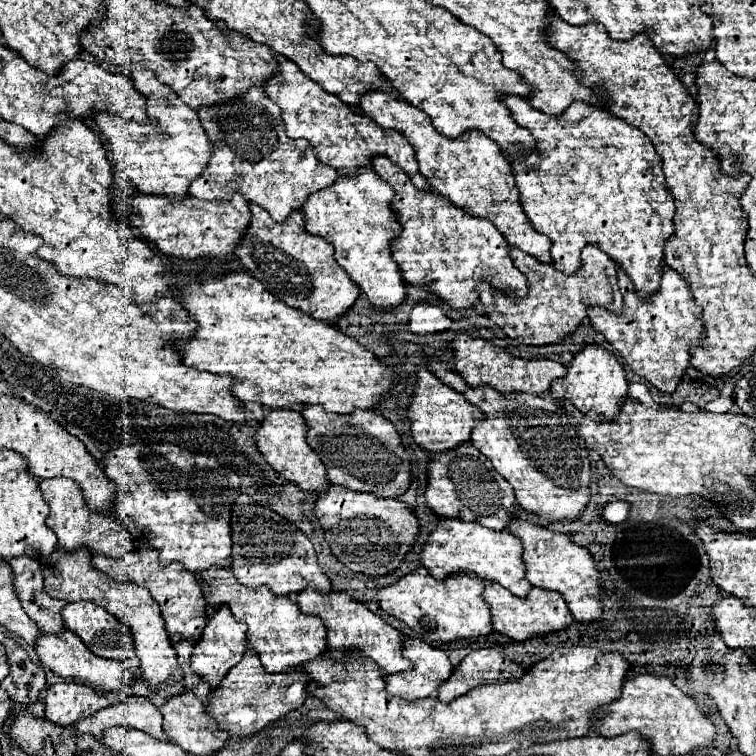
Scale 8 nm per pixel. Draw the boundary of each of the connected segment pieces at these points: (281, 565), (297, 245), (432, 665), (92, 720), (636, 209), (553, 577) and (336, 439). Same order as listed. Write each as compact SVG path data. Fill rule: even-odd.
M297 531L297 535L289 535L289 555L285 555L285 559L277 559L277 563L249 563L245 555L237 555L237 559L233 559L231 563L231 571L241 585L251 589L265 585L277 597L287 597L291 593L301 593L305 589L315 589L321 595L327 595L331 591L331 581L319 567L311 541L305 535L301 535L301 531Z
M249 203L249 211L251 221L235 247L235 257L289 307L301 309L303 313L329 323L335 317L341 317L359 297L359 287L335 261L333 247L323 237L305 231L303 213L299 213L299 209L291 211L281 223L273 221L265 209L253 203Z
M405 637L405 657L411 659L415 667L407 673L385 675L385 687L389 693L407 701L435 697L441 683L453 673L447 653L439 647L427 645L421 639Z
M131 697L129 701L109 705L97 713L73 723L71 729L75 735L89 733L101 741L103 733L115 725L133 727L133 729L149 733L155 739L165 739L165 735L161 731L161 713L147 697Z
M501 95L501 99L509 107L515 123L529 129L535 137L535 147L529 151L529 155L513 155L509 161L515 183L521 193L519 201L525 215L529 217L531 225L537 227L537 231L541 231L553 241L553 267L571 275L571 271L575 271L581 265L581 247L593 243L599 245L601 251L605 251L615 263L619 263L625 269L641 297L651 295L659 283L663 267L663 243L673 233L675 215L673 195L665 185L661 157L657 155L651 139L641 129L629 125L621 117L611 115L603 107L593 107L591 103L573 101L561 115L545 115L533 109L523 97Z
M511 519L505 531L513 533L515 537L521 539L525 555L525 573L527 581L535 587L541 589L551 589L559 591L571 609L573 617L577 621L597 621L601 619L601 581L599 581L599 571L595 567L595 561L591 553L585 547L579 547L571 543L569 535L555 533L549 527L543 525L533 525L527 523L525 519Z
M321 405L301 409L307 421L307 443L327 467L327 477L335 485L351 491L371 491L379 497L399 497L409 487L409 457L401 445L399 433L375 409L355 409L349 415L327 413Z

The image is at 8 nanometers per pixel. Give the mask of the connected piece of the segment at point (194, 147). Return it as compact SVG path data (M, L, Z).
M169 93L157 99L147 99L147 123L141 125L145 133L127 133L131 131L129 123L107 111L95 111L93 121L99 131L109 139L113 159L119 169L127 173L131 183L145 193L163 193L171 199L181 199L187 195L189 183L201 175L207 167L211 155L211 143L197 119L197 111L181 103L175 95Z

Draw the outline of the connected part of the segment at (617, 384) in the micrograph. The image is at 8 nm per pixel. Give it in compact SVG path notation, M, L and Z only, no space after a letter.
M587 343L575 353L567 375L551 383L551 395L555 399L569 399L579 411L583 411L591 419L615 419L619 403L627 395L627 379L623 365L607 349L599 347L597 343Z

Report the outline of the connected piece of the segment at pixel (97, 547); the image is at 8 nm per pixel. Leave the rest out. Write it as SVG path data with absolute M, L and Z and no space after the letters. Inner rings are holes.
M55 477L55 479L39 481L39 487L41 487L45 501L49 503L49 509L51 509L49 517L47 517L47 525L57 535L61 549L75 553L81 547L87 547L89 551L93 551L97 555L111 557L111 559L119 559L131 551L131 537L129 537L127 529L121 525L121 521L117 521L111 515L93 513L85 505L81 487L75 481L65 479L65 477Z

